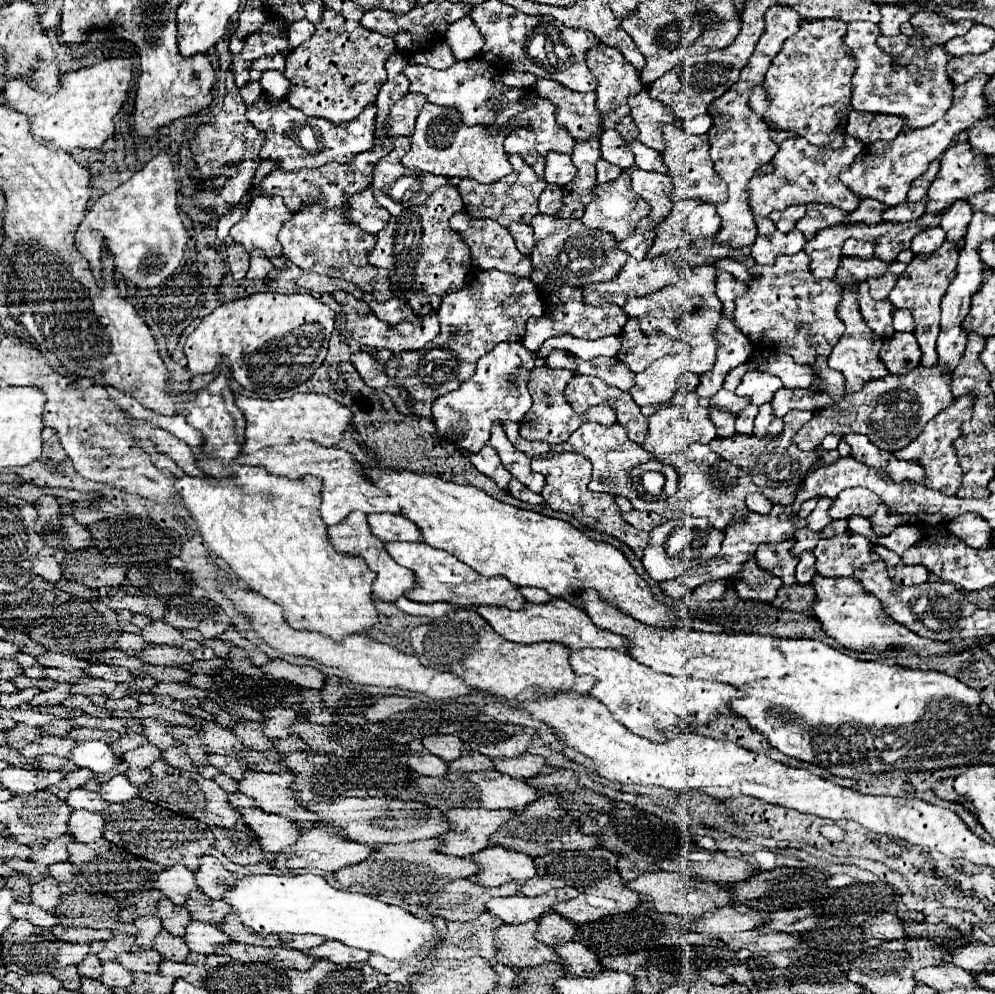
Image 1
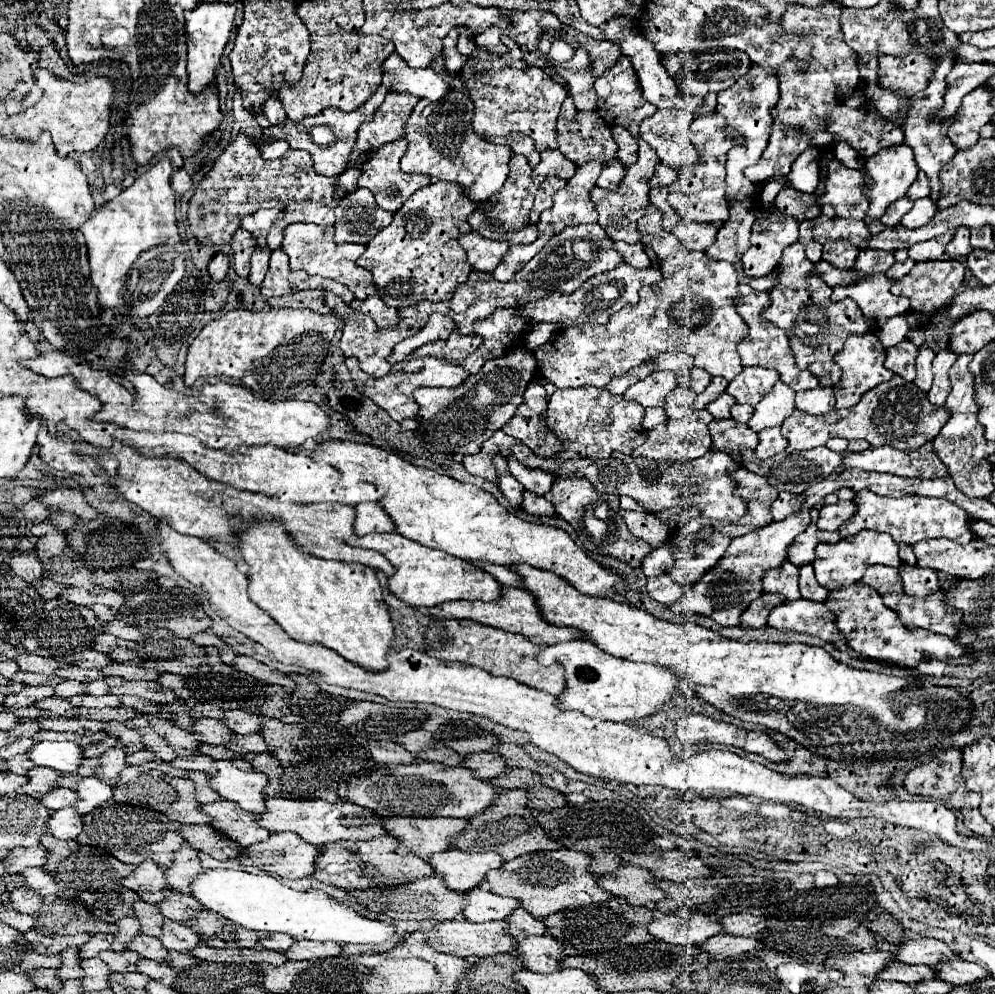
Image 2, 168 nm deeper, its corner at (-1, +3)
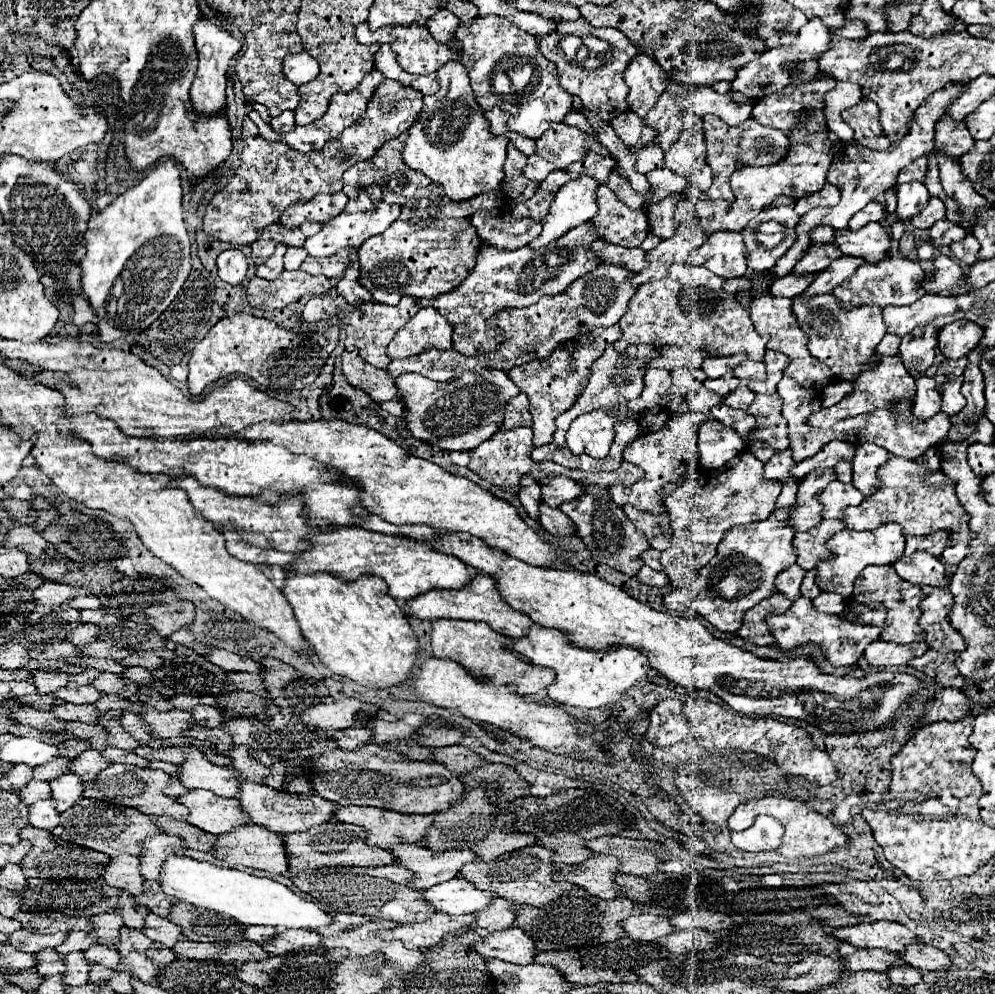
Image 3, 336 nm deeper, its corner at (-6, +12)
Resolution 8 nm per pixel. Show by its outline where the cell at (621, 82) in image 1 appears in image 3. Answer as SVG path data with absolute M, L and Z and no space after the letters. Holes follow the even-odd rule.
M645 52L637 54L627 64L623 74L623 80L629 86L627 108L639 118L645 118L645 114L657 104L665 86L665 78L669 78L669 74L661 70L661 66L651 56Z

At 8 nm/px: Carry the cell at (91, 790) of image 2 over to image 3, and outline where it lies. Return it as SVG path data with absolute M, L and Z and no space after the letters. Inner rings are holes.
M67 772L57 780L51 780L51 786L53 786L53 800L57 802L57 810L61 812L73 808L83 798L85 792L85 782L73 772Z

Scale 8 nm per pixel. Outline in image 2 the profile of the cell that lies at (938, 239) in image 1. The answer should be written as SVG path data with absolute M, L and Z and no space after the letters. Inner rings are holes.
M948 231L946 235L938 237L938 239L930 239L930 241L922 241L922 243L916 243L908 249L910 253L910 259L914 261L932 261L932 259L938 259L944 249L946 249L946 243L952 239L954 231Z

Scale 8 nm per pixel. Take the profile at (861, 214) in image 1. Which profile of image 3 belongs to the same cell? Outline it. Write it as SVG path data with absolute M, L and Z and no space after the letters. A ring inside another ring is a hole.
M909 182L909 184L897 184L897 218L901 222L909 220L913 214L921 212L925 208L925 202L929 202L929 192L925 184L921 182Z

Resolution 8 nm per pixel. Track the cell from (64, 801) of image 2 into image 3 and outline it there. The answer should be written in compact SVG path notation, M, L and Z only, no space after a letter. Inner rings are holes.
M31 780L19 794L21 794L23 802L31 806L43 798L51 798L51 786L49 786L49 782L43 782L43 780Z

